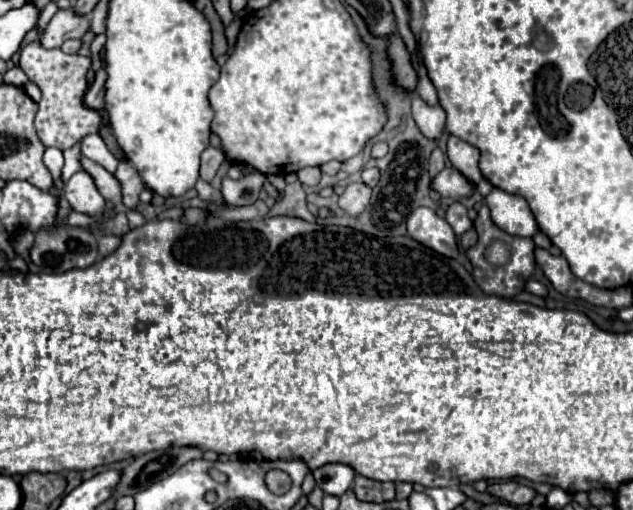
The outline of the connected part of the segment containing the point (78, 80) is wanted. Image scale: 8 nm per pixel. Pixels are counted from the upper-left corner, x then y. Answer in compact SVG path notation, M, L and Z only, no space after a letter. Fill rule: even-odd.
M40 40L24 46L20 52L20 68L40 88L42 100L36 112L36 132L44 146L56 146L60 150L72 148L88 134L98 134L102 116L96 110L84 106L84 94L88 90L88 70L92 68L90 56L68 56L60 48L46 50Z

